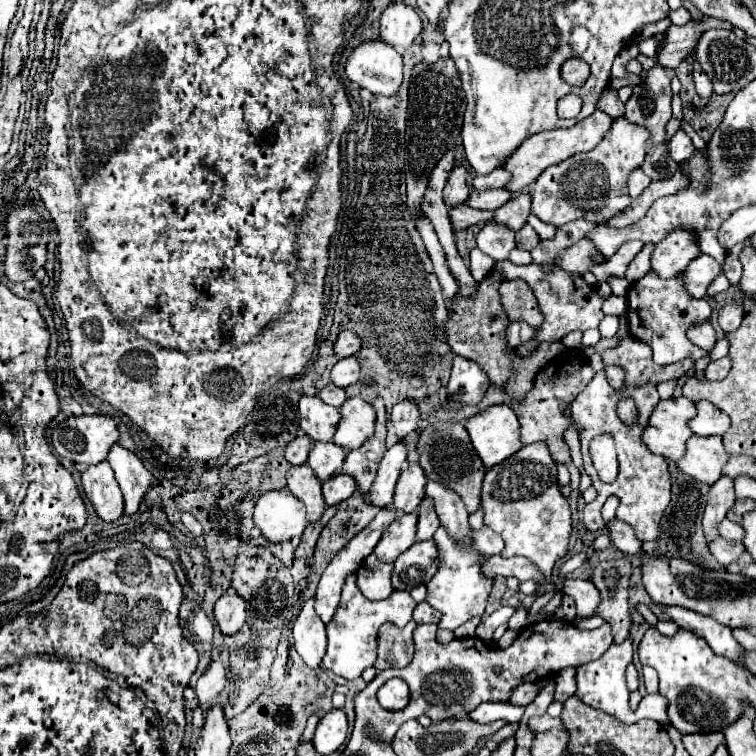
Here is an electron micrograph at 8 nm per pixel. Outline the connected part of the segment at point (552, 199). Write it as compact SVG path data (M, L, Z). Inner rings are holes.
M617 118L611 130L605 134L603 142L585 154L575 154L561 164L549 166L533 184L531 212L553 226L563 226L567 222L585 218L595 224L605 224L611 216L619 214L631 204L627 190L627 176L641 166L645 160L645 142L649 132L641 126Z

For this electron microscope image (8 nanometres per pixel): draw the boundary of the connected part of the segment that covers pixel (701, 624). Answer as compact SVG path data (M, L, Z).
M661 606L661 610L665 616L669 616L669 620L677 622L681 628L705 638L715 654L725 656L731 662L737 662L741 668L745 668L745 662L741 662L741 650L745 648L735 640L733 630L729 626L719 624L717 620L709 616L697 614L681 606Z

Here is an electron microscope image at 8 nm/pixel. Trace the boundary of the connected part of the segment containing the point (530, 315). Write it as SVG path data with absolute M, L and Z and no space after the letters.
M505 280L499 286L501 306L511 320L527 322L533 328L543 323L543 314L537 308L537 300L525 280Z

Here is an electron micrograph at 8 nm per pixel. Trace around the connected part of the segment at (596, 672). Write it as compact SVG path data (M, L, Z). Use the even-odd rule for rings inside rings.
M627 638L621 644L611 644L609 650L601 658L587 662L587 664L581 664L577 668L577 692L575 692L575 696L581 702L585 702L587 706L599 708L599 710L607 712L609 716L619 718L619 722L623 722L623 724L635 724L635 722L639 722L643 718L651 718L651 716L655 716L657 720L667 720L667 704L655 704L657 710L645 712L645 714L633 712L629 708L629 702L627 702L629 690L625 686L625 668L631 662L631 658L633 658L633 646L631 646L631 638Z

